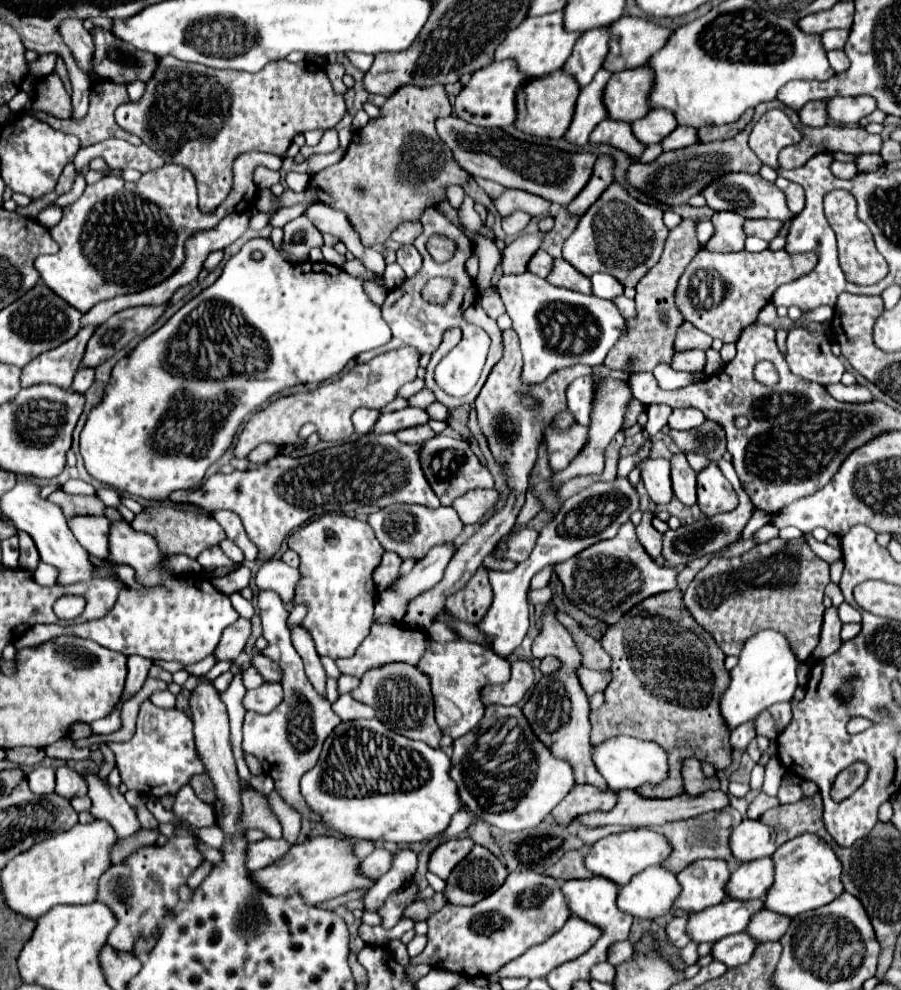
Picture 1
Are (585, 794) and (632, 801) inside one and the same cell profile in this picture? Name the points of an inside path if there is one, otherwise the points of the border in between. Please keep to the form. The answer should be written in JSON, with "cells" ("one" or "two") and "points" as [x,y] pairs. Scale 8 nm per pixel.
{"cells":"two","points":[[576,823],[577,817],[597,811],[612,811],[616,804],[619,803],[619,797],[616,796],[616,793]]}

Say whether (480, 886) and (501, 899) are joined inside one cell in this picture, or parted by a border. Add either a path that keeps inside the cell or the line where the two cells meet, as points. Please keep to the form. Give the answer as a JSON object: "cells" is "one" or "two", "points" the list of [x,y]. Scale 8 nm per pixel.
{"cells":"two","points":[[449,903],[460,906],[473,906],[480,903],[480,900],[491,896],[492,892],[495,892],[504,884],[509,873]]}

